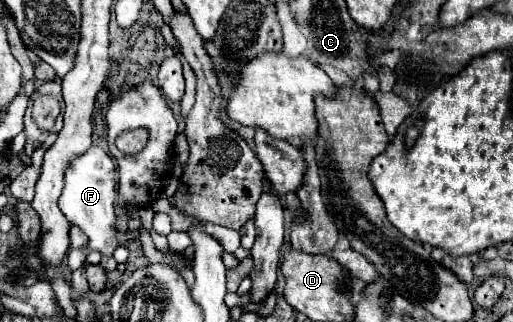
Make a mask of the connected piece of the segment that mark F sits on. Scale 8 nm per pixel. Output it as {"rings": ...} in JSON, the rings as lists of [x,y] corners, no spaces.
{"rings":[[[93,145],[83,155],[79,155],[77,159],[71,161],[71,167],[65,171],[65,185],[63,185],[63,193],[59,197],[59,209],[63,211],[63,215],[73,225],[77,225],[89,239],[85,247],[71,249],[71,253],[67,257],[71,271],[79,269],[85,263],[87,253],[91,253],[91,251],[99,251],[101,255],[111,257],[113,251],[117,249],[119,239],[117,239],[115,201],[117,201],[117,167],[115,167],[115,161],[107,151]]]}

